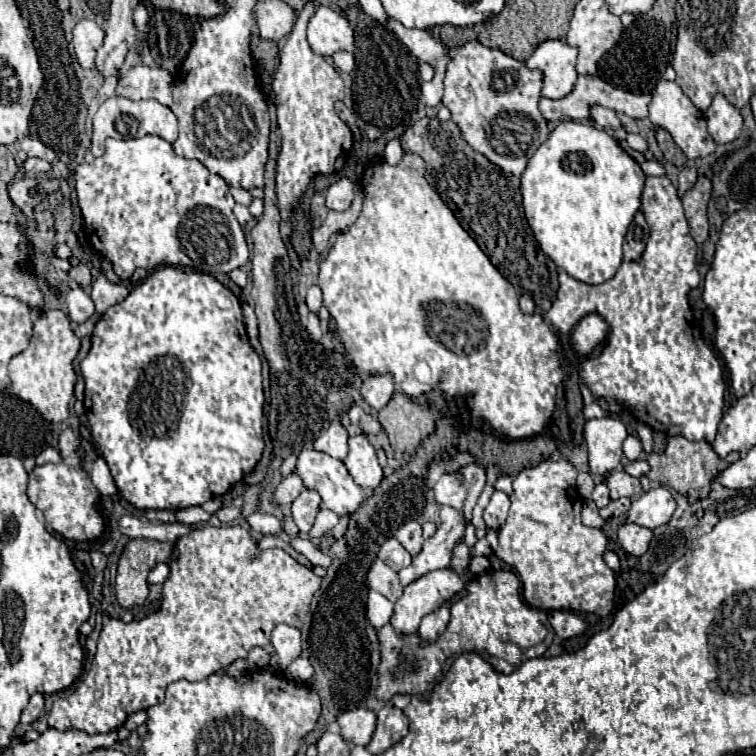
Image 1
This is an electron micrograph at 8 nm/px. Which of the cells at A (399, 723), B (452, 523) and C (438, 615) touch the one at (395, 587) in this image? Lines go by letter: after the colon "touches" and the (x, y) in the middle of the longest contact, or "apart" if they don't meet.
A: apart
B: touches (399, 580)
C: apart

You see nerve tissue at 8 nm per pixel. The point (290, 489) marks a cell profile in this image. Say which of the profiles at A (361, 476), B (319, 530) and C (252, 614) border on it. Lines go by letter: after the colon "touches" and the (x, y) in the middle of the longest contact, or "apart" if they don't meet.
A: apart
B: apart
C: apart

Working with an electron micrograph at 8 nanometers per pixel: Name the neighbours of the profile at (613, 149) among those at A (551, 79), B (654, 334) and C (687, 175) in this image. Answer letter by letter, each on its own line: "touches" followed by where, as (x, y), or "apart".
A: apart
B: touches (589, 283)
C: apart

